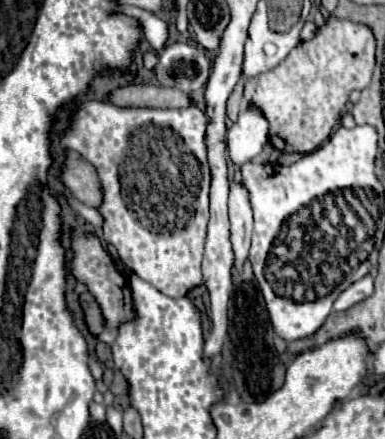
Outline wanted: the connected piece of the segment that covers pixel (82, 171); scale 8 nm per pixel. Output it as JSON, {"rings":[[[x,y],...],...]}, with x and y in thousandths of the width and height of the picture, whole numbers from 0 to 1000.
{"rings":[[[177,344],[171,376],[161,394],[166,421],[187,435],[197,453],[208,453],[229,472],[265,467],[265,421],[255,408],[255,390],[239,371],[229,371],[208,349]]]}

